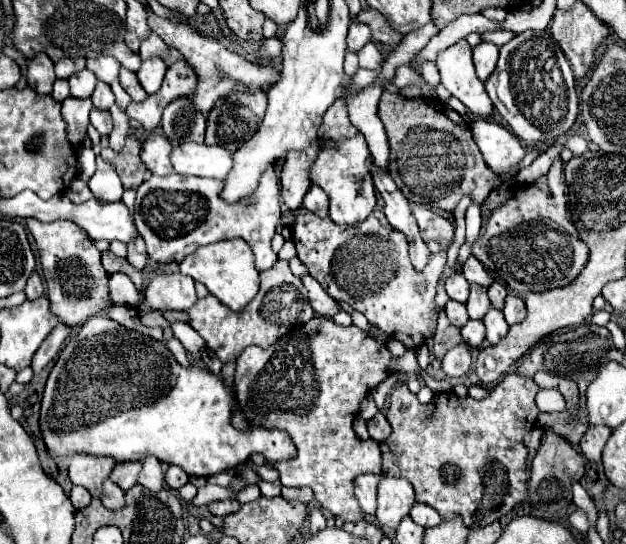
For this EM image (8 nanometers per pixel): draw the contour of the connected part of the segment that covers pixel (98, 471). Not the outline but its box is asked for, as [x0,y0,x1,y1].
[69,454,115,500]

